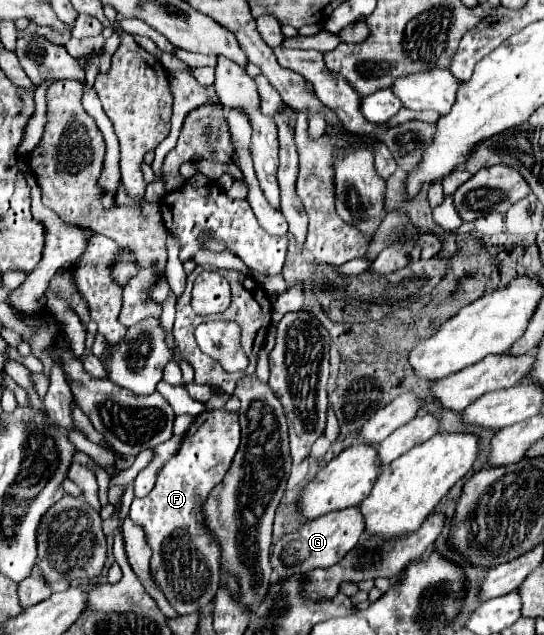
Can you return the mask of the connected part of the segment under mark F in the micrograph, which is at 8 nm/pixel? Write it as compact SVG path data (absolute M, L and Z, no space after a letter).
M226 409L200 413L186 431L178 453L158 469L154 489L130 505L128 517L144 529L146 543L152 549L150 575L178 615L198 613L214 599L220 587L222 549L206 525L204 503L206 493L230 469L238 445L240 425L236 413L226 413Z

